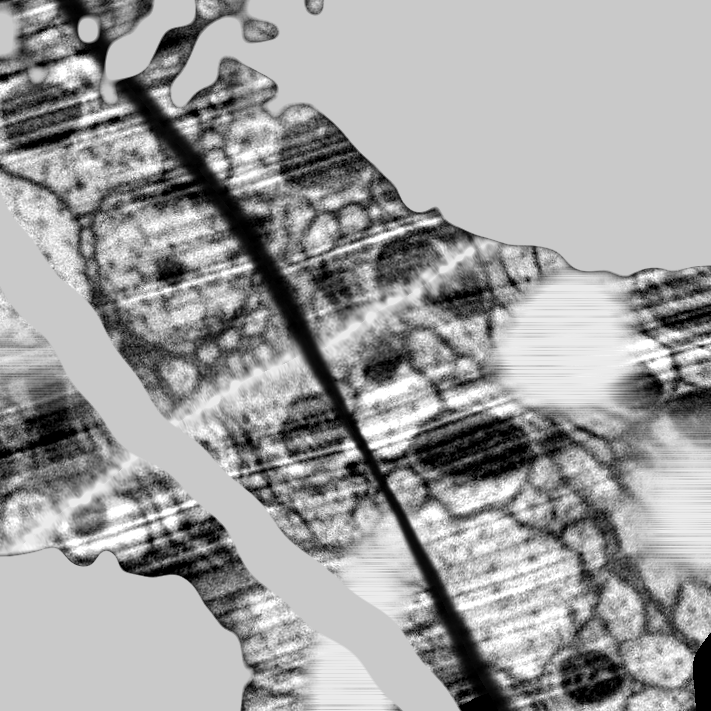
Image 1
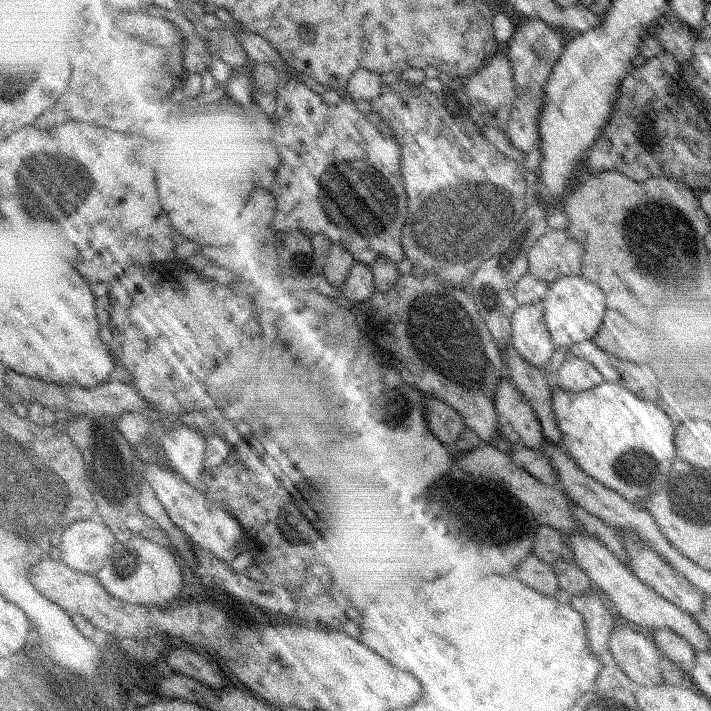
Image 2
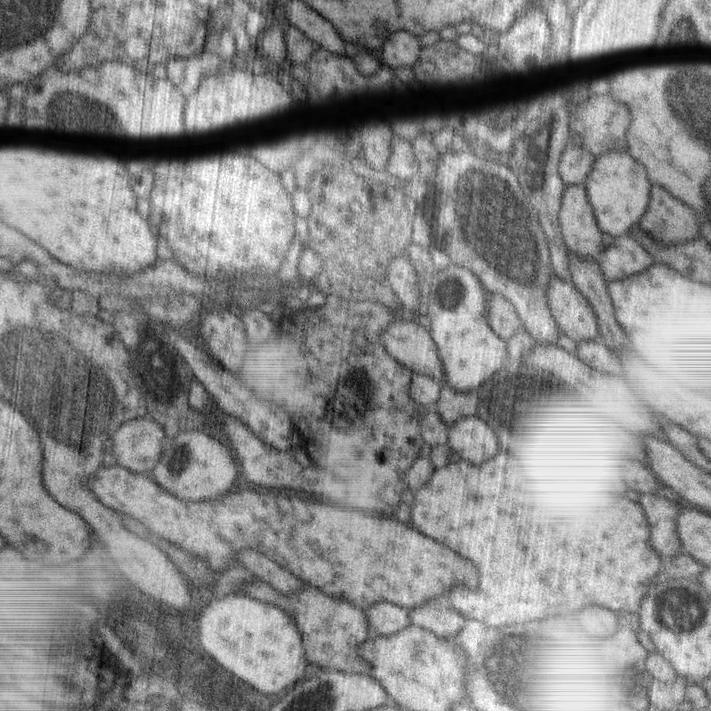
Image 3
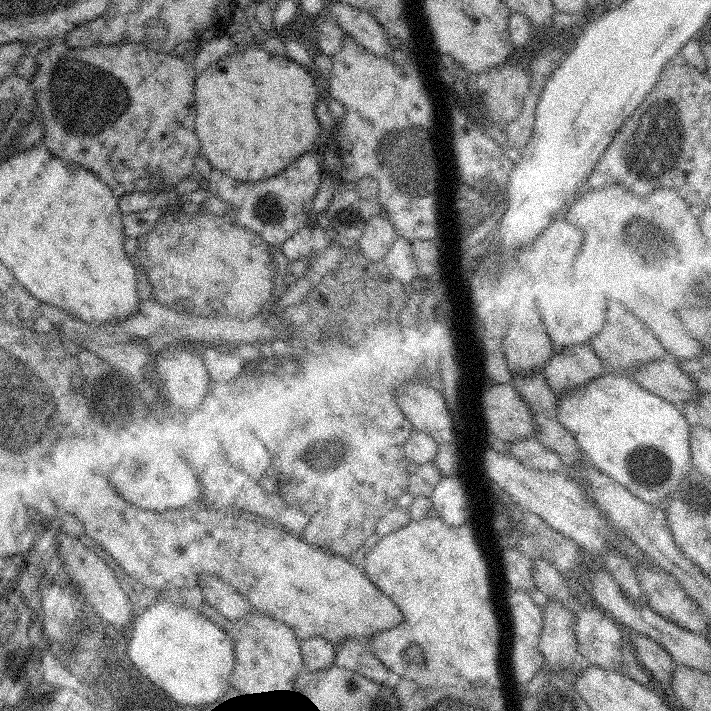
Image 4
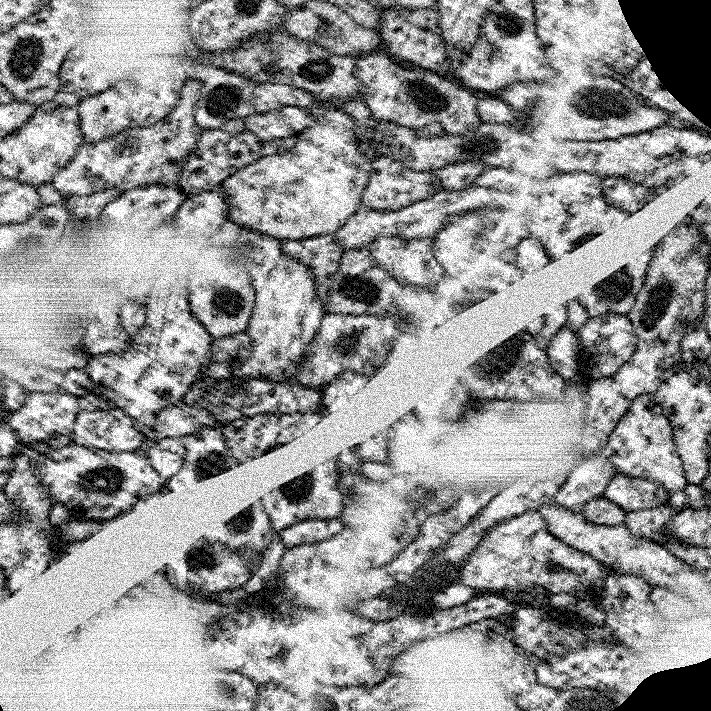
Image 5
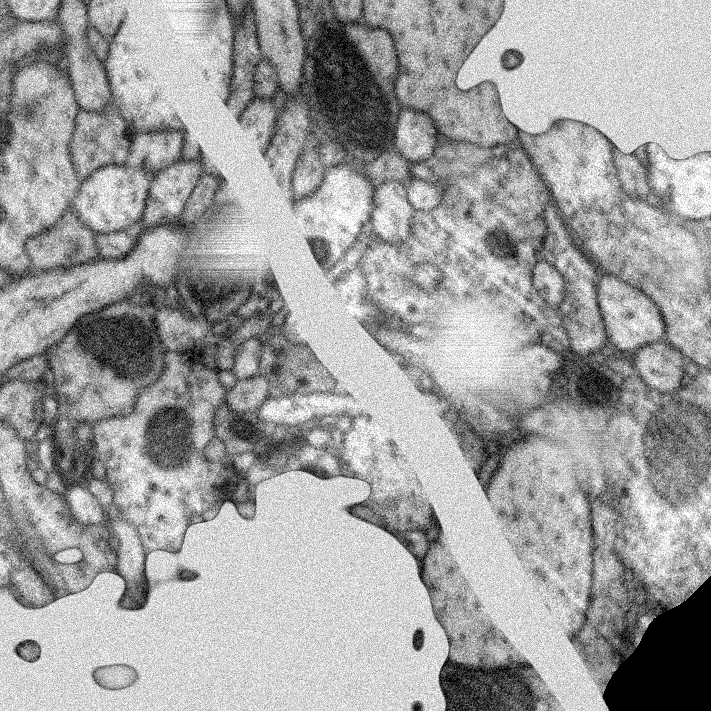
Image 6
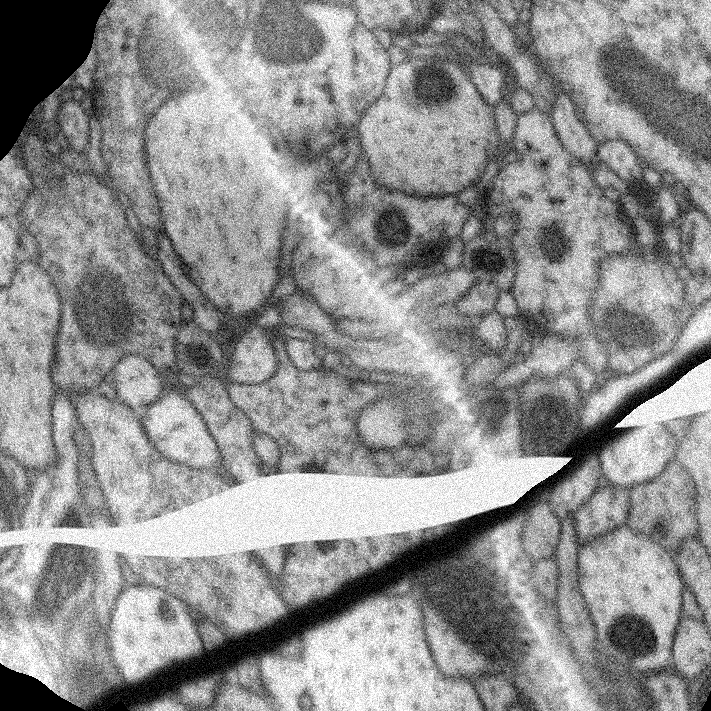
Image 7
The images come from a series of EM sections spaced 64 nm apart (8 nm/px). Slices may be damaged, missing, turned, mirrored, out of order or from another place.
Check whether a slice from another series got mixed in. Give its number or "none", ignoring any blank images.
5

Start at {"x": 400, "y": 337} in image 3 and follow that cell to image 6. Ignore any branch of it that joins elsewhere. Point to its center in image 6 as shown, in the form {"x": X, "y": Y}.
{"x": 391, "y": 214}

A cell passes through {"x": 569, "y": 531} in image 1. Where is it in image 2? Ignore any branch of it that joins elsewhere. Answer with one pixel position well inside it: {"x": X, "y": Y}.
{"x": 598, "y": 625}

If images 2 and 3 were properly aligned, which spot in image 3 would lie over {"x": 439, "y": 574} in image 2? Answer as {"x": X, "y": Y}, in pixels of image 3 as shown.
{"x": 490, "y": 459}

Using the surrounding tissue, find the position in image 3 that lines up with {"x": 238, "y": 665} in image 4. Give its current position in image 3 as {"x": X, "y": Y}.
{"x": 312, "y": 641}

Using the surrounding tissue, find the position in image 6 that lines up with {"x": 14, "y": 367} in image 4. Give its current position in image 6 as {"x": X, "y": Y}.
{"x": 653, "y": 471}

